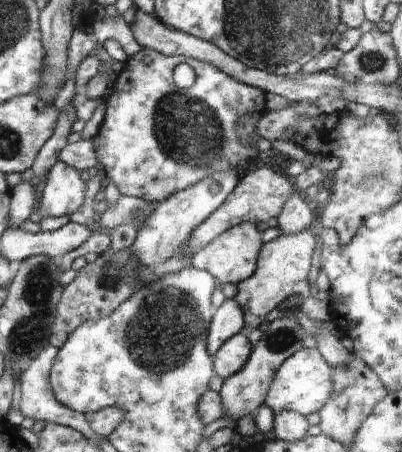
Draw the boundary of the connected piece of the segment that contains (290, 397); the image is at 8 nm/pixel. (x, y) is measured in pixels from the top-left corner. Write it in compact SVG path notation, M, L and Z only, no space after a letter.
M316 347L309 350L305 348L297 350L276 371L264 405L269 406L274 414L281 410L294 411L305 417L312 412L319 413L333 392L331 368Z

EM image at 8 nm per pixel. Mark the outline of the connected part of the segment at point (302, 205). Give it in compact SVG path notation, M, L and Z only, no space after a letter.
M295 189L294 194L284 203L282 212L277 216L278 227L282 233L296 234L310 228L314 212L308 206L304 192Z

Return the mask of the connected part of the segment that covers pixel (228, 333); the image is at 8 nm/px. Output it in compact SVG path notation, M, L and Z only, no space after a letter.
M227 299L218 310L214 310L211 325L207 338L207 351L210 356L217 353L217 350L235 334L244 331L244 315L240 306L232 299Z

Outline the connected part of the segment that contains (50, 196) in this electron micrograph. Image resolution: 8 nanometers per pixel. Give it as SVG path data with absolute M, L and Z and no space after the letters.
M56 161L40 194L40 216L70 216L84 204L86 189L82 172Z

